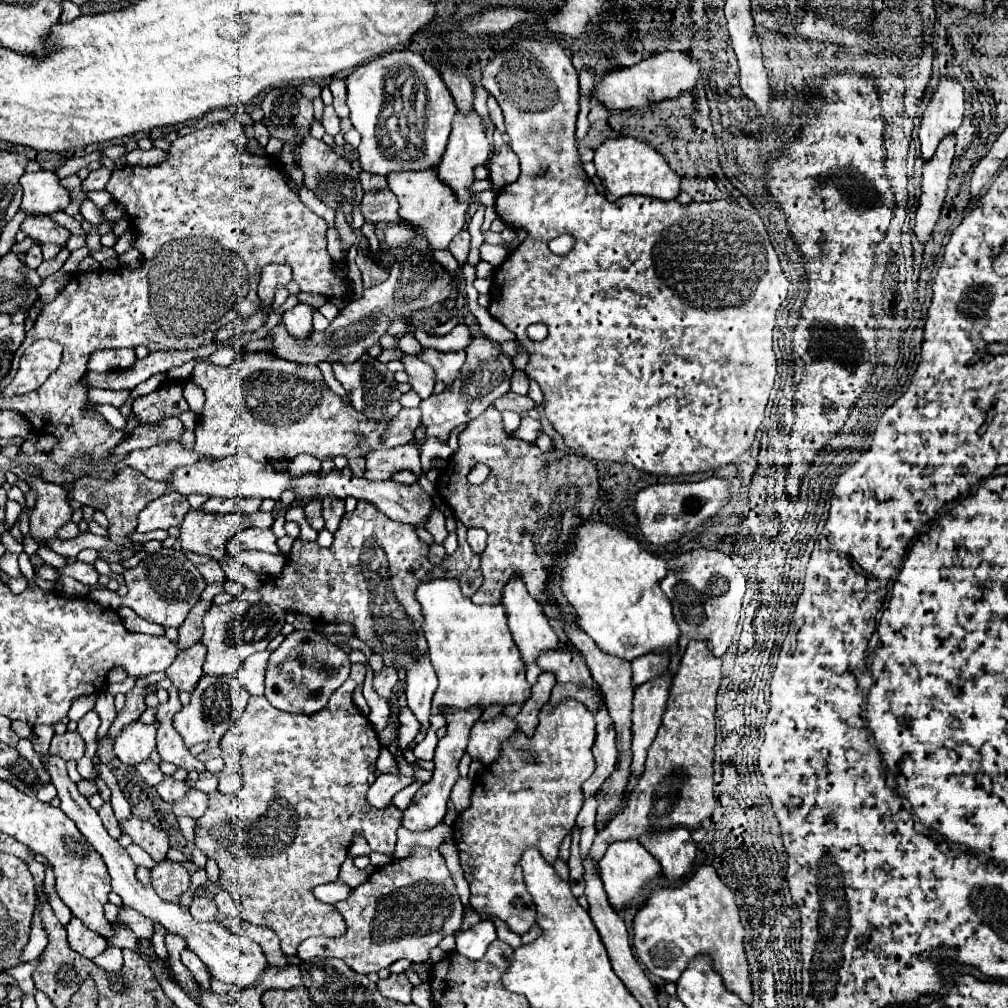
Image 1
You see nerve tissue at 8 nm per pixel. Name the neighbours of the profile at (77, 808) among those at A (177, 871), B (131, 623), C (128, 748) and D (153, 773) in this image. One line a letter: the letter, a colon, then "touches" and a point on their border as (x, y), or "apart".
A: touches (161, 897)
B: apart
C: apart
D: apart

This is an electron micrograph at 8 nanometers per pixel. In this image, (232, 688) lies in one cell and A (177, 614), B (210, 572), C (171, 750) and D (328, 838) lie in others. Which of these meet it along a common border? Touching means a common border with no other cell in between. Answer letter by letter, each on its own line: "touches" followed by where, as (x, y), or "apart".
A: apart
B: apart
C: touches (177, 731)
D: touches (237, 719)

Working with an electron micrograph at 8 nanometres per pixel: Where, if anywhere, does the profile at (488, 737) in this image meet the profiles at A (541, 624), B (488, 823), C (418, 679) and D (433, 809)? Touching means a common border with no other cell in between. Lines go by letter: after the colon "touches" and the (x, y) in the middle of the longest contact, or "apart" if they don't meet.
A: apart
B: touches (500, 747)
C: apart
D: touches (469, 735)

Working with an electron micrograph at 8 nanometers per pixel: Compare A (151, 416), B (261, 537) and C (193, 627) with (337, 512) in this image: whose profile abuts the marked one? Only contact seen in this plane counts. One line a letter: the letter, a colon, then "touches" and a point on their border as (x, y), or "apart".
A: apart
B: apart
C: apart

